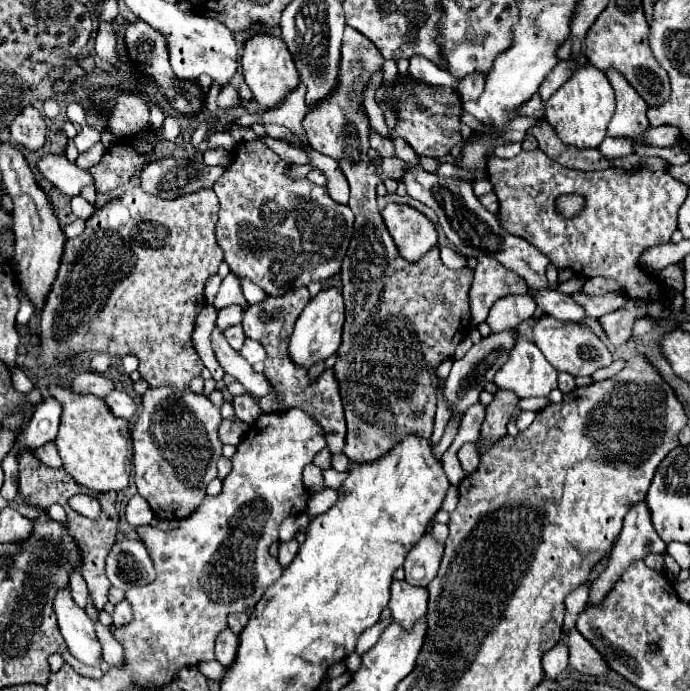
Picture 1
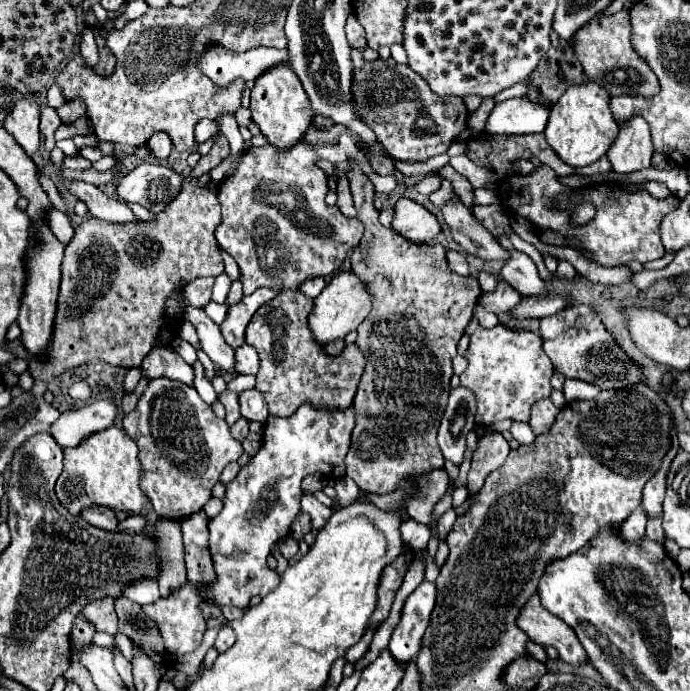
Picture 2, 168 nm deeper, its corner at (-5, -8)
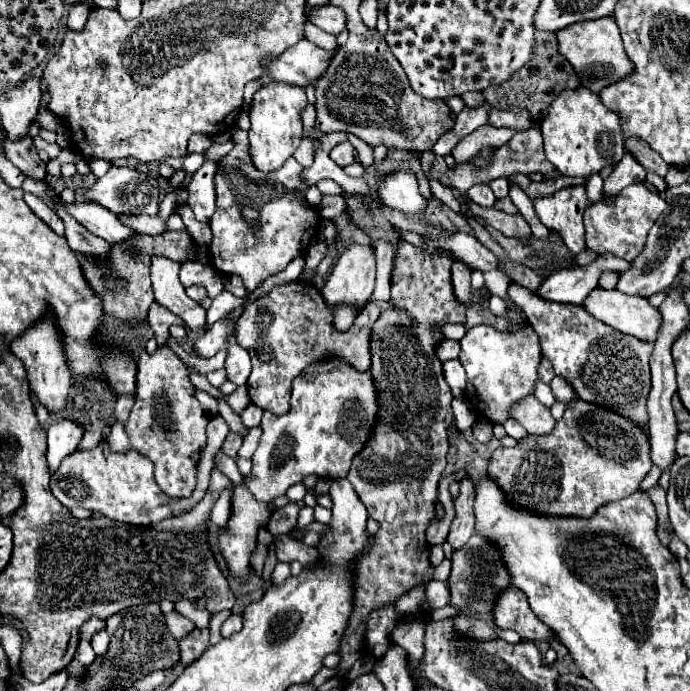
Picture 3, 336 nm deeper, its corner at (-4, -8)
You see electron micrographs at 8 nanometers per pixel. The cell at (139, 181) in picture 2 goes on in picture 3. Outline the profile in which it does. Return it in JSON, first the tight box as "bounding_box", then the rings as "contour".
{"bounding_box":[85,166,161,216],"contour":[[[111,166],[109,172],[103,178],[97,178],[95,186],[85,192],[85,200],[95,202],[115,214],[147,214],[155,216],[159,214],[159,204],[161,204],[161,188],[159,188],[159,178],[153,178],[145,172],[139,172],[129,166]]]}

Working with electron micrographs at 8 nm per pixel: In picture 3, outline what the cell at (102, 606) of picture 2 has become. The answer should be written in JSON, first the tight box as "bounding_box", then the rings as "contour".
{"bounding_box":[79,616,107,642],"contour":[[[91,616],[91,618],[89,618],[89,620],[85,620],[85,622],[83,622],[83,626],[79,628],[79,638],[89,642],[97,632],[101,632],[101,630],[105,630],[105,628],[107,628],[107,624],[105,624],[105,620],[103,620],[103,618]]]}

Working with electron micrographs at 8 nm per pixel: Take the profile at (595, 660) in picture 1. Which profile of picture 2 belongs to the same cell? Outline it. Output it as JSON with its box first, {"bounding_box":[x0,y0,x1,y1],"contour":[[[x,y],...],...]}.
{"bounding_box":[516,594,586,662],"contour":[[[536,594],[528,598],[524,610],[520,610],[520,618],[516,618],[516,624],[520,624],[520,630],[524,630],[532,642],[540,646],[554,646],[564,662],[586,662],[586,652],[574,630],[564,620],[544,610]]]}

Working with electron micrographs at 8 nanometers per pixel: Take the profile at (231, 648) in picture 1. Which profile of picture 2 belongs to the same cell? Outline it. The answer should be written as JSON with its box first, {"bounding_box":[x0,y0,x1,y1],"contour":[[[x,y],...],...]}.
{"bounding_box":[216,628,234,652],"contour":[[[222,628],[220,632],[218,632],[218,638],[216,638],[216,648],[218,648],[218,652],[226,652],[230,646],[234,644],[234,634],[232,634],[232,628]]]}

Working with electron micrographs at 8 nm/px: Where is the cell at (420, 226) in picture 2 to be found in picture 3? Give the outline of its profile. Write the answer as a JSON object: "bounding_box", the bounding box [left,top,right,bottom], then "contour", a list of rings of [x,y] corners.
{"bounding_box":[379,170,427,216],"contour":[[[399,170],[393,176],[389,176],[379,186],[379,196],[387,206],[403,214],[423,216],[427,210],[427,200],[419,194],[415,174],[409,170]]]}

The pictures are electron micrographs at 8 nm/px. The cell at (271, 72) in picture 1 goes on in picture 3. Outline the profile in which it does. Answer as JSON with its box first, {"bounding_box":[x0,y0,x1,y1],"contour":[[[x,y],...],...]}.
{"bounding_box":[249,82,307,172],"contour":[[[271,82],[255,92],[249,110],[249,118],[251,118],[249,144],[251,144],[251,158],[255,160],[255,166],[259,170],[275,172],[287,162],[289,156],[293,156],[293,152],[301,144],[301,134],[303,134],[301,114],[305,106],[307,106],[305,90],[287,82]]]}

